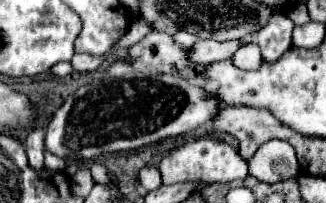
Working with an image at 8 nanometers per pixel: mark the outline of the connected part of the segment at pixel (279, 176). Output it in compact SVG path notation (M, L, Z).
M284 140L264 142L256 150L256 154L250 160L246 160L246 164L250 176L268 184L292 178L300 172L294 148Z

